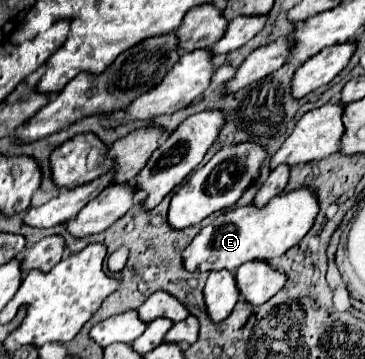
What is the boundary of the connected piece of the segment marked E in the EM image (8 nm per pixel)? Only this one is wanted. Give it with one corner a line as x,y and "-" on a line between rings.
300,188
278,194
262,208
248,204
242,208
222,212
208,226
204,226
200,234
184,250
184,266
188,270
202,270
202,272
220,268
234,272
244,262
256,258
272,260
276,256
282,256
288,248
296,246
308,234
308,230
314,226
318,210
320,208
316,192

